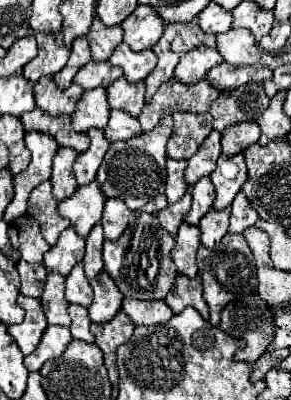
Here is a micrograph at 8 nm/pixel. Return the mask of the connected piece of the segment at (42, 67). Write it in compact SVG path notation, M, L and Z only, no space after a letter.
M32 32L38 42L38 56L30 60L30 64L24 66L24 78L30 82L36 82L42 76L54 76L60 72L68 62L68 48L62 40L60 32L54 34L38 34Z

